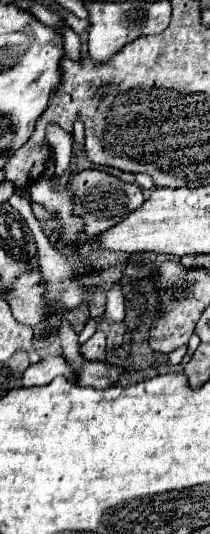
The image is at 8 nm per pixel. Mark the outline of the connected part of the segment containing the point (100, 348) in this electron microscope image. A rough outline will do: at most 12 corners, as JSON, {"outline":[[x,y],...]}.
{"outline":[[95,332],[81,354],[87,360],[105,360],[105,334]]}

